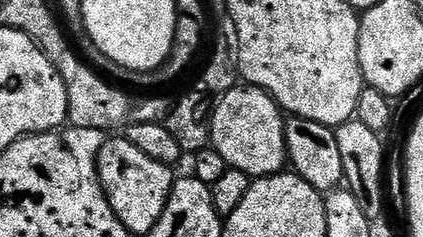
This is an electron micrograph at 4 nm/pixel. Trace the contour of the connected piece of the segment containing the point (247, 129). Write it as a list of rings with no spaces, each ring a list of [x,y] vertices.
[[[236,86],[225,93],[219,103],[215,105],[215,113],[211,115],[211,143],[210,147],[225,158],[228,168],[241,170],[247,176],[258,178],[261,176],[275,176],[288,167],[287,139],[285,138],[285,113],[268,92],[250,86]]]

